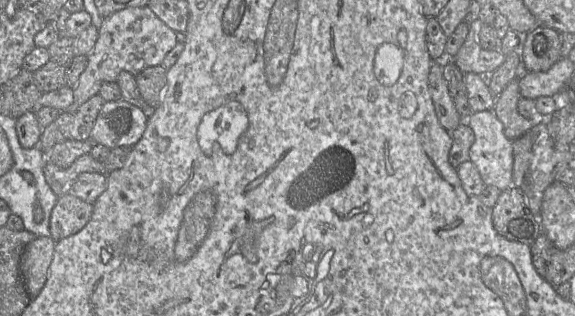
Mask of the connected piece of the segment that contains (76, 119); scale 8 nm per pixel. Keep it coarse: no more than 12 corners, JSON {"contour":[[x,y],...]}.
{"contour":[[96,94],[42,129],[43,154],[68,140],[90,141],[105,102]]}

